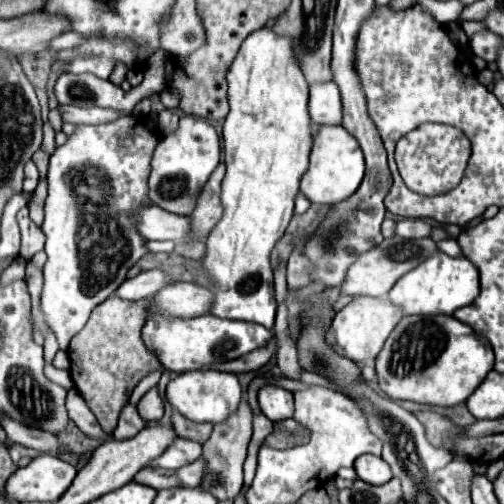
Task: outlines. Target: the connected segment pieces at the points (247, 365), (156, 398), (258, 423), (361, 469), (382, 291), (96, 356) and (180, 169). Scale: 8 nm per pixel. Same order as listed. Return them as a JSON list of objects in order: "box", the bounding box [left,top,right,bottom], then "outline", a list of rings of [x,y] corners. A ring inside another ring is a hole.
[{"box":[205,340,277,374],"outline":[[[275,340],[265,346],[265,348],[259,348],[259,350],[253,350],[241,358],[235,358],[235,360],[229,360],[229,362],[217,362],[217,364],[211,364],[211,366],[205,366],[205,368],[213,368],[213,370],[221,370],[221,372],[233,372],[233,374],[239,374],[239,372],[251,372],[251,370],[259,370],[261,366],[265,366],[273,354],[277,350],[277,344]]]},{"box":[137,386,163,422],"outline":[[[153,386],[141,400],[139,400],[139,404],[137,404],[137,408],[139,408],[139,414],[141,414],[141,418],[145,420],[145,422],[151,422],[151,420],[161,420],[163,418],[163,398],[159,396],[159,390],[157,390],[157,386]]]},{"box":[249,412,273,454],"outline":[[[261,412],[253,414],[253,438],[249,444],[249,454],[257,454],[261,442],[271,434],[271,428],[273,428],[273,422],[269,418],[265,418],[265,414],[261,414]]]},{"box":[355,454,393,484],"outline":[[[373,454],[359,456],[355,460],[355,472],[357,478],[367,484],[385,484],[393,478],[389,464],[381,456],[373,456]]]},{"box":[339,236,437,296],"outline":[[[391,236],[385,238],[381,244],[377,244],[375,248],[371,248],[369,252],[361,254],[357,258],[357,262],[351,264],[345,282],[339,286],[341,294],[349,294],[349,296],[387,296],[389,290],[393,288],[393,284],[407,274],[409,270],[413,270],[417,264],[421,264],[427,256],[431,256],[431,252],[435,252],[437,246],[431,238],[421,238],[421,240],[405,240],[399,236]]]},{"box":[67,296,159,434],"outline":[[[109,296],[91,312],[89,322],[83,326],[81,332],[73,336],[67,350],[71,360],[69,372],[75,382],[75,388],[87,402],[89,410],[95,414],[103,432],[107,434],[113,434],[119,412],[137,382],[159,366],[157,356],[149,352],[141,338],[141,328],[147,320],[145,316],[145,302],[139,304]]]},{"box":[149,116,221,216],"outline":[[[181,116],[179,128],[171,134],[165,134],[153,154],[151,160],[151,176],[149,176],[149,198],[155,206],[179,214],[189,216],[195,208],[197,196],[217,168],[221,160],[221,144],[215,128],[197,116]]]}]

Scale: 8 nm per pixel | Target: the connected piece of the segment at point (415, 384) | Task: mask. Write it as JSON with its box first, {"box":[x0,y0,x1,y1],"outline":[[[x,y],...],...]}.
{"box":[377,314,493,406],"outline":[[[449,314],[437,316],[405,316],[387,338],[377,356],[377,380],[381,390],[393,400],[413,400],[429,406],[457,406],[465,402],[473,390],[493,370],[493,348],[485,338],[477,336]]]}

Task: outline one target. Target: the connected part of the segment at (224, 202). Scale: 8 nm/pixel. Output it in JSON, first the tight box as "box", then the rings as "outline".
{"box":[201,28,311,328],"outline":[[[271,28],[253,32],[241,46],[233,60],[229,74],[229,106],[231,112],[223,124],[223,152],[227,174],[221,184],[221,206],[223,216],[207,236],[207,250],[201,260],[203,268],[211,278],[211,292],[215,294],[211,314],[217,318],[255,322],[265,328],[273,328],[277,302],[273,302],[273,268],[271,252],[285,234],[293,214],[295,196],[299,182],[309,166],[311,152],[311,120],[307,114],[307,82],[301,74],[299,64],[293,58],[291,40],[277,36]]]}

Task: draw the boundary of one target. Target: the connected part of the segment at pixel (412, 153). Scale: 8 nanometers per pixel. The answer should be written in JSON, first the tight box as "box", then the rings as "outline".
{"box":[395,124,471,196],"outline":[[[423,124],[423,126],[411,130],[409,134],[405,134],[397,142],[395,162],[399,166],[399,174],[401,174],[403,182],[413,192],[419,192],[425,196],[435,196],[435,194],[449,192],[451,188],[455,188],[461,182],[465,166],[469,162],[469,154],[471,154],[469,138],[455,126]]]}

